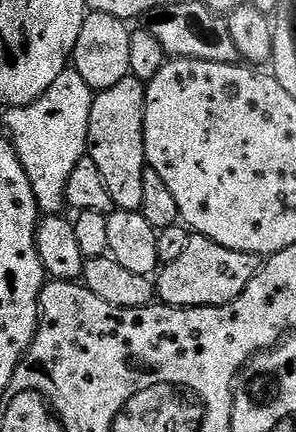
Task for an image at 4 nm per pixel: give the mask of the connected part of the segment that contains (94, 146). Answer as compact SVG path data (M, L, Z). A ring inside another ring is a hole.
M130 75L123 78L123 82L115 82L111 90L96 93L87 126L87 142L89 143L87 155L91 158L91 162L95 162L99 175L103 177L107 194L111 194L114 209L122 212L140 212L143 206L143 174L147 167L145 162L145 86L146 81Z

